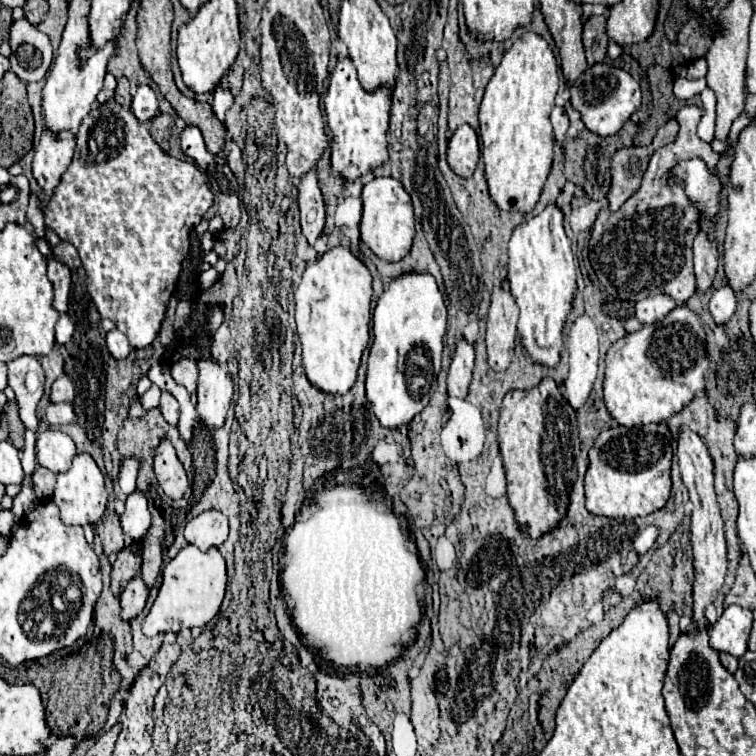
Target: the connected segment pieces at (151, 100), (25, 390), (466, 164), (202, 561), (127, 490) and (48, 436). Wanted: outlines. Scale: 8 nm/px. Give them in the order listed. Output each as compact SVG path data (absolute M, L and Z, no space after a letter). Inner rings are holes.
M140 84L136 88L136 94L132 98L132 112L138 116L138 120L142 120L144 124L148 124L152 120L152 116L158 114L158 100L156 100L156 92L148 86L148 84Z
M20 356L8 364L8 384L16 394L20 418L28 430L38 428L36 406L44 394L44 370L36 356Z
M462 124L448 140L448 164L458 176L472 176L480 158L478 134L472 126Z
M188 544L182 548L174 560L170 560L162 570L162 586L158 596L142 622L142 632L146 636L156 636L162 632L180 632L182 628L206 626L220 610L226 592L226 564L218 548L200 552L196 546Z
M126 456L126 458L122 458L120 474L118 474L118 486L120 486L120 490L126 496L136 490L138 468L140 468L140 456Z
M44 430L36 438L36 458L40 466L52 470L54 474L66 472L76 456L76 446L72 438L60 430Z

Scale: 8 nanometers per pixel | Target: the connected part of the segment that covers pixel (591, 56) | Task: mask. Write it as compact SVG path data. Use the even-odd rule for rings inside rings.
M588 16L584 20L584 50L588 66L606 60L608 36L606 36L606 16Z

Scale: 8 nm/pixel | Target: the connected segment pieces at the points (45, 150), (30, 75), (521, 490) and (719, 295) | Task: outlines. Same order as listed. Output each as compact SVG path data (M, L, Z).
M44 128L32 160L32 172L38 184L44 188L46 196L52 196L54 188L60 182L60 176L70 166L74 146L76 142L72 134L58 134L58 138L54 138L54 134L50 134L50 130Z
M16 20L10 28L10 48L10 64L20 80L38 82L46 76L52 64L52 44L34 24L28 20Z
M542 378L538 386L530 390L510 390L504 396L500 408L498 424L498 444L506 468L508 482L508 500L516 512L516 522L528 528L532 538L540 538L544 532L552 530L564 516L568 508L568 496L576 480L576 456L580 454L580 438L576 426L574 408L566 402L560 388L552 378Z
M724 286L724 288L712 290L708 306L710 306L710 314L712 314L714 322L726 324L732 318L732 314L736 312L736 296L734 296L732 288Z

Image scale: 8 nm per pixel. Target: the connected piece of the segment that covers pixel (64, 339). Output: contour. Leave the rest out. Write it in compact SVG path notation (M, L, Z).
M68 313L60 315L55 326L55 339L60 345L65 345L70 341L75 331L74 322Z

